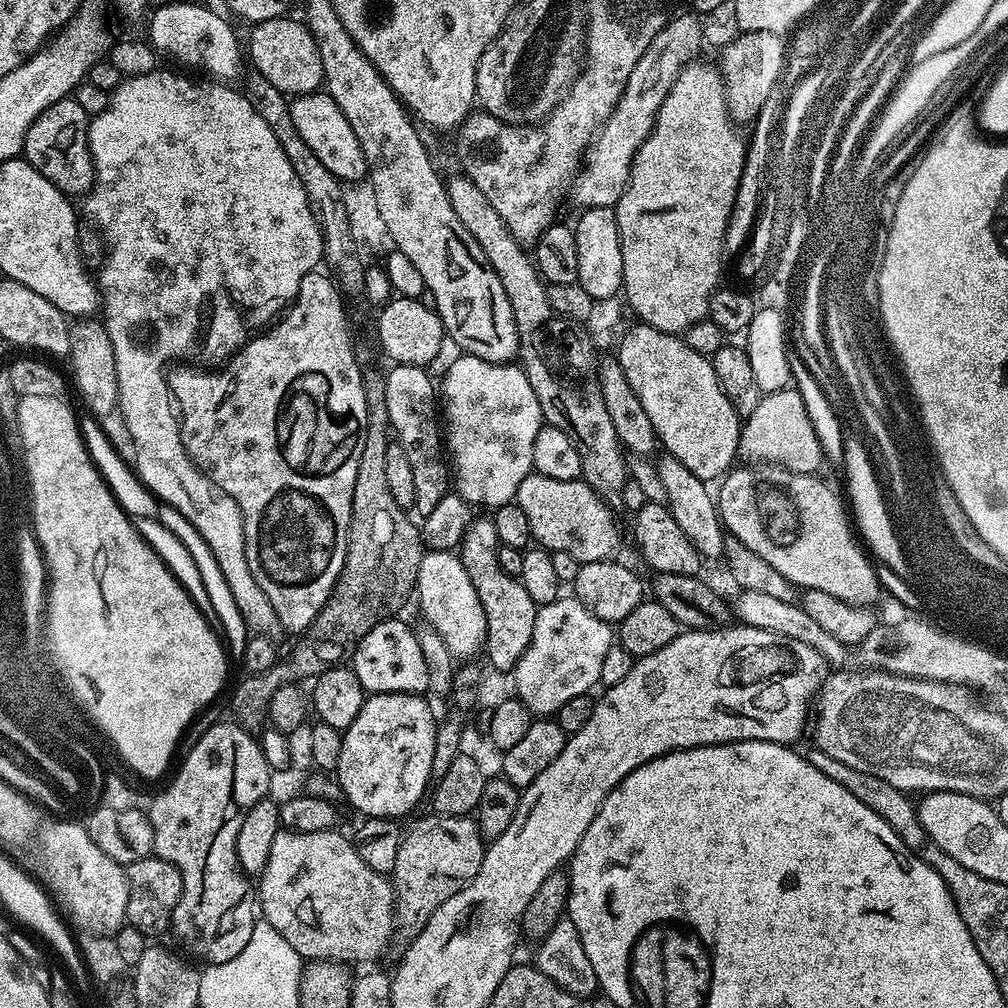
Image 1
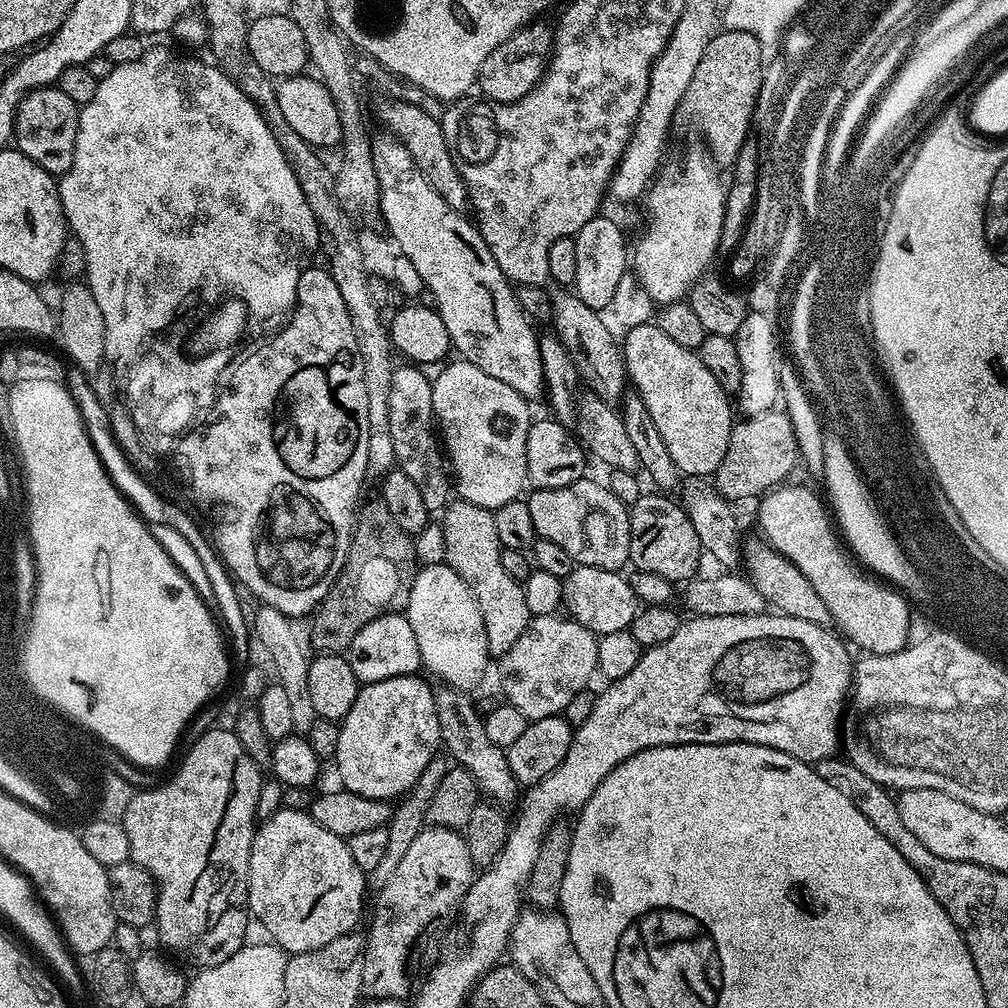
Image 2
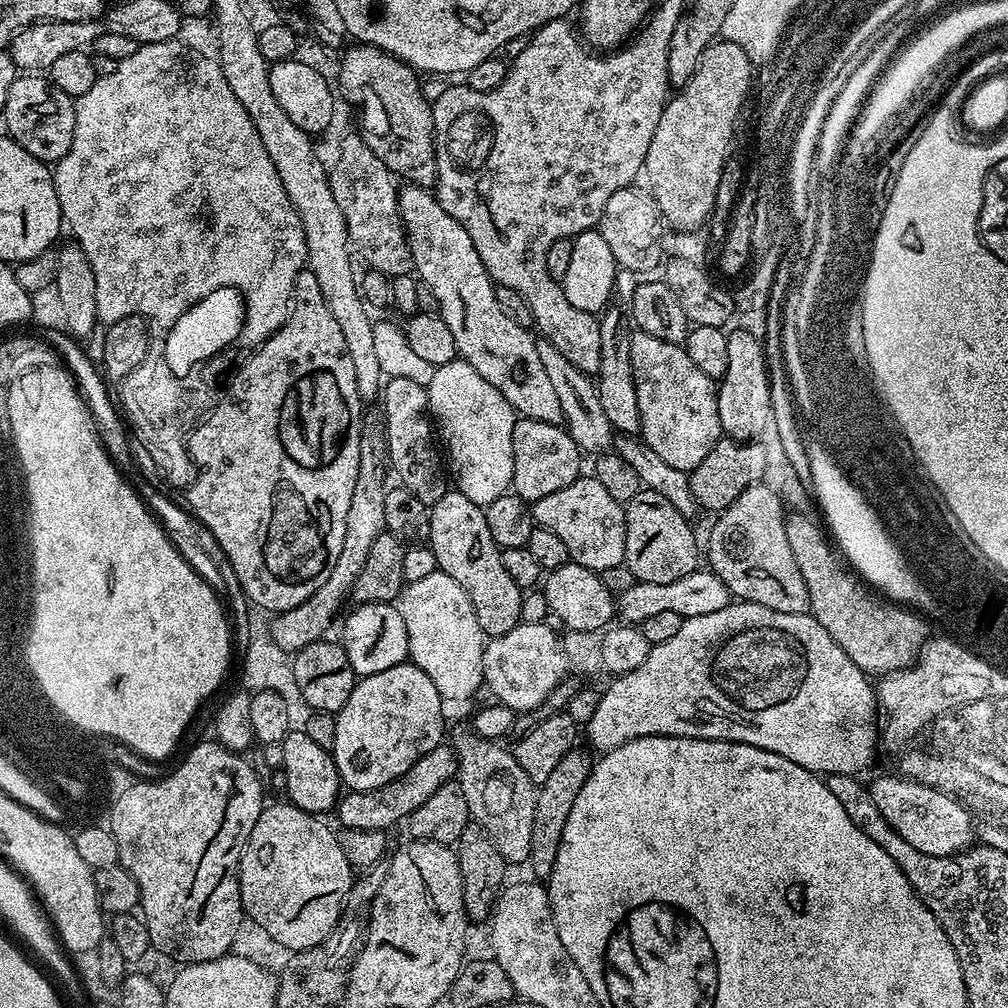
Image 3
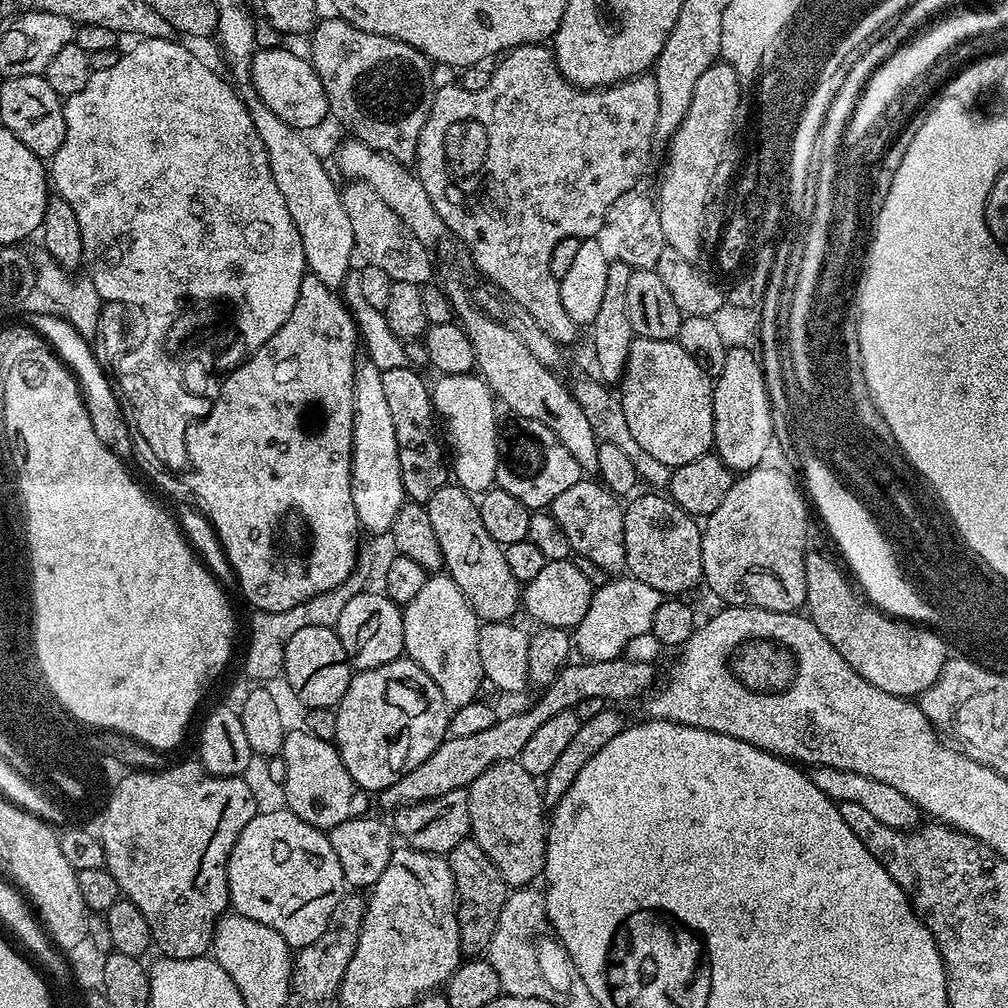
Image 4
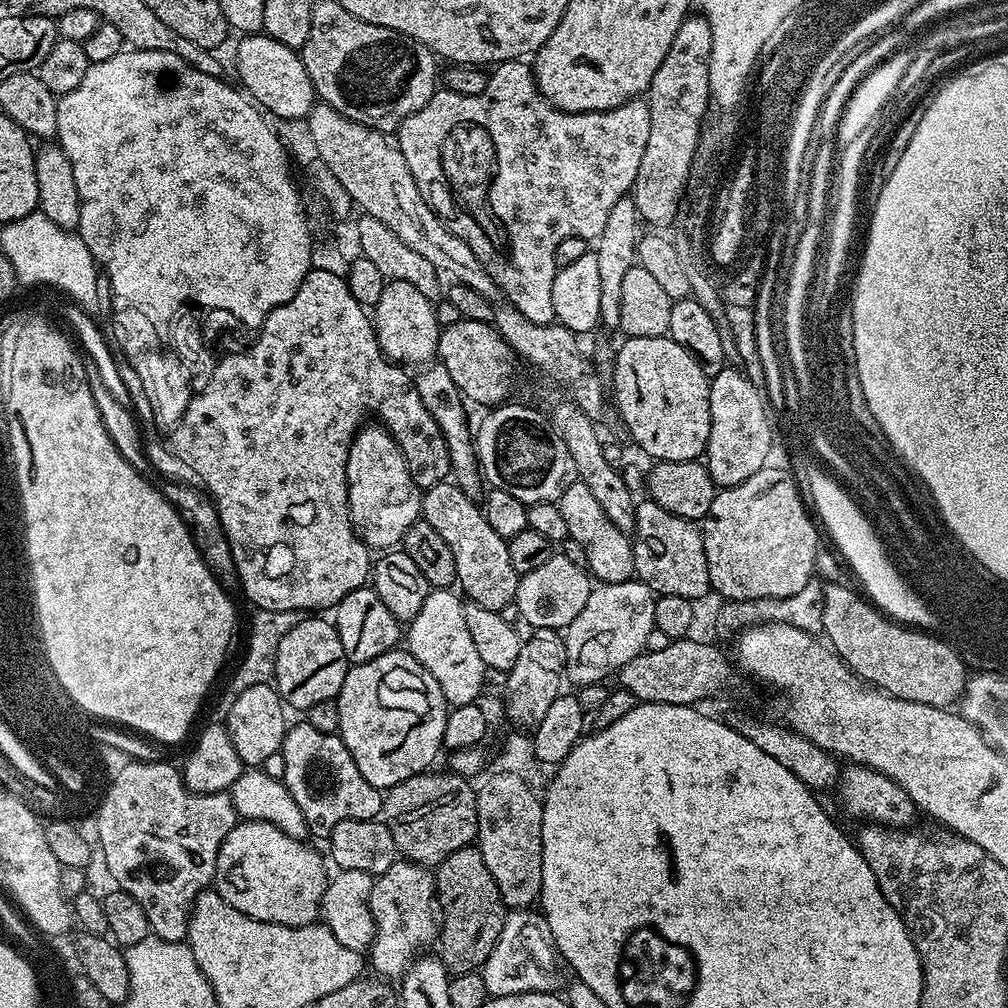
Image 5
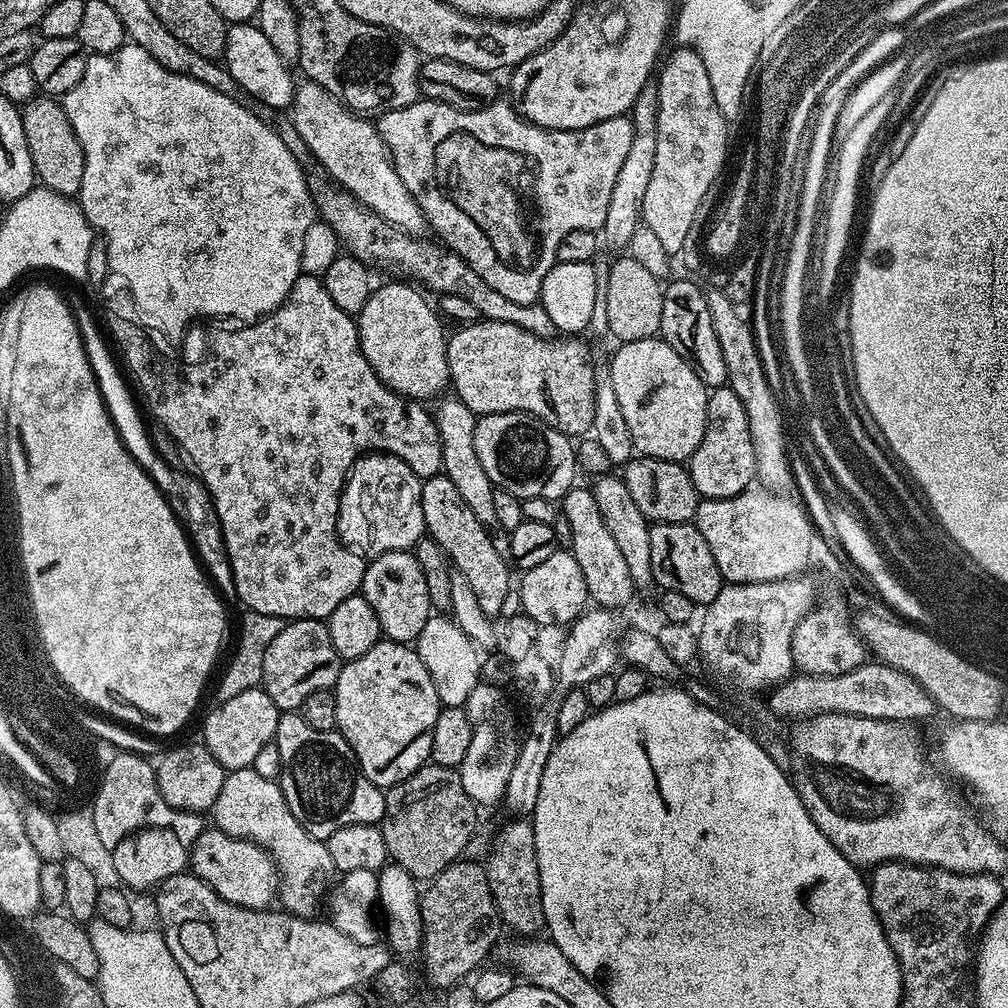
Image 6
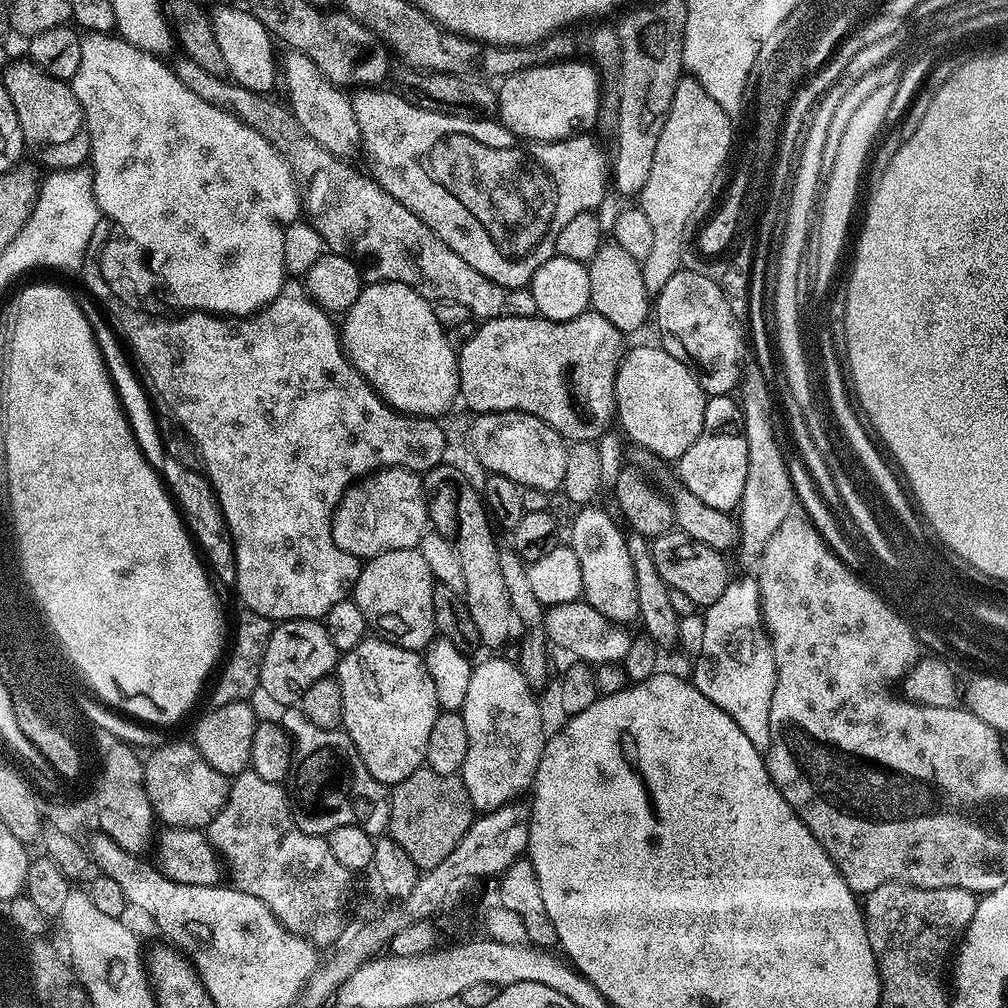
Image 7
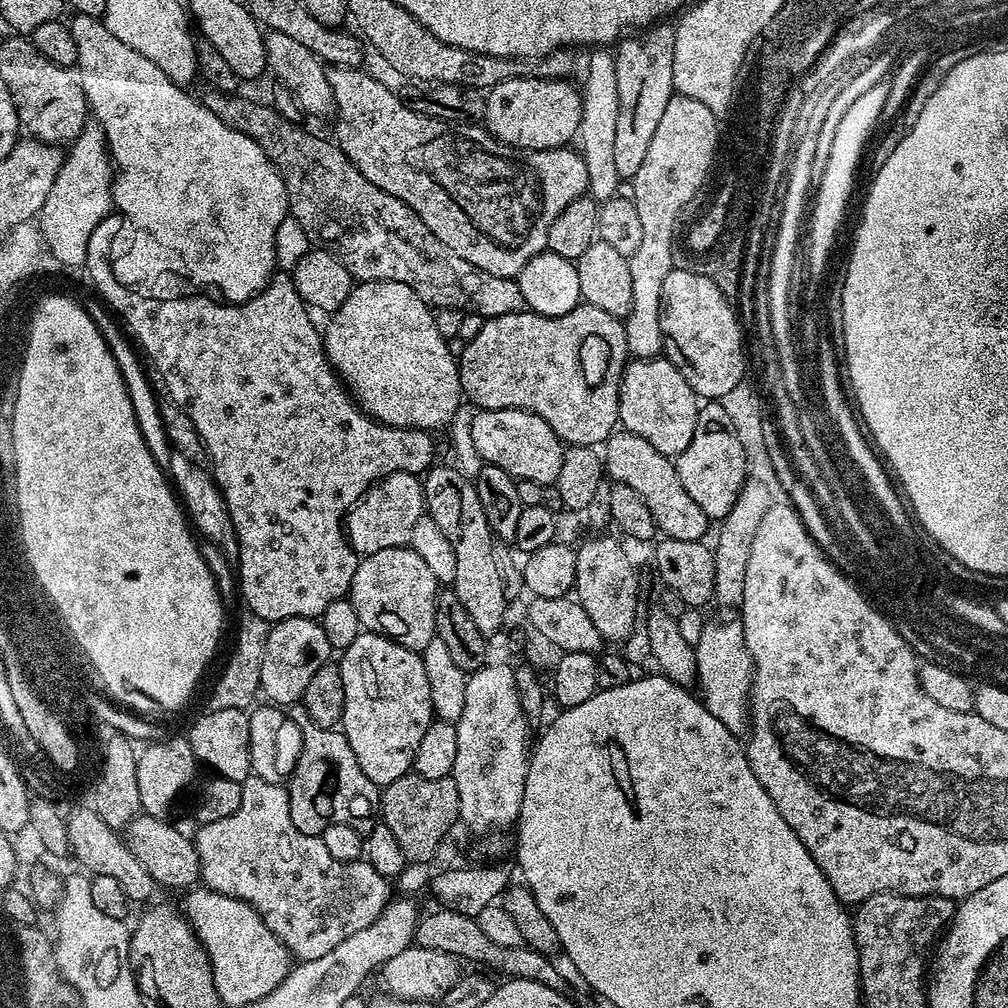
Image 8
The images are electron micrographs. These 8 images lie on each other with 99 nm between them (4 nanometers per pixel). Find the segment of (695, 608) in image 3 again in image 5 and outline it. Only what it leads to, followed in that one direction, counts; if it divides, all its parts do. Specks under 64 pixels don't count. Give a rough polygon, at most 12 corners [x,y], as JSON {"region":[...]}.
{"region":[[593,587],[563,631],[565,679],[603,683],[645,651],[655,597]]}

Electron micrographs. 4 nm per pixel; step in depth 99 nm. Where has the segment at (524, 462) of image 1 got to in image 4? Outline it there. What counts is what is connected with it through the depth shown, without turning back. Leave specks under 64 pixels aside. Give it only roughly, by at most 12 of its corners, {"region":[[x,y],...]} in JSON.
{"region":[[472,372],[441,375],[432,407],[465,492],[495,485],[498,401]]}

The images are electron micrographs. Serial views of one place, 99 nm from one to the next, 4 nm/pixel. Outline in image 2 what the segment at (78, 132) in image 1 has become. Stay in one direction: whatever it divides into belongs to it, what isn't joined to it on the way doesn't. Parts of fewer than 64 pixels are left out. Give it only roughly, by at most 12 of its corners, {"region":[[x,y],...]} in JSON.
{"region":[[59,86],[16,107],[14,144],[59,178],[74,162],[80,108]]}

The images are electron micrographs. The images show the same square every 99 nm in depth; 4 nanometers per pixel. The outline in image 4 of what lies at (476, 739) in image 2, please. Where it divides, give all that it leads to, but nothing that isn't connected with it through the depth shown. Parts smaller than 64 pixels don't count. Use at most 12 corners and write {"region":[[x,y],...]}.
{"region":[[519,759],[467,794],[472,838],[513,889],[543,873],[546,805]]}

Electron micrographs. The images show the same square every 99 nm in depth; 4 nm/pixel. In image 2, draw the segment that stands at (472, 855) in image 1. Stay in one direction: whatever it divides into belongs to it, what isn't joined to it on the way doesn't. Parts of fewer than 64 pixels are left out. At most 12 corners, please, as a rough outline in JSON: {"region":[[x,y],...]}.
{"region":[[426,826],[379,889],[363,995],[407,1001],[412,947],[459,913],[463,835]]}

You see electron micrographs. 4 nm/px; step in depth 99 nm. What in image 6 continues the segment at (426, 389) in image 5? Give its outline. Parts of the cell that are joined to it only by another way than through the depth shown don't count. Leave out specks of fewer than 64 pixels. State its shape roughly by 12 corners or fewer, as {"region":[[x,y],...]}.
{"region":[[460,399],[434,410],[443,473],[507,558],[509,531],[495,517],[490,482],[474,449],[478,418]]}

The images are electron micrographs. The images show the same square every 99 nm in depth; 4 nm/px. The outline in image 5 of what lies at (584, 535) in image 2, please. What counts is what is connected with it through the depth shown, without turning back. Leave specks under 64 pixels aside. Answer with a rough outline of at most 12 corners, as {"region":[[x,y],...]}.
{"region":[[579,482],[558,501],[600,584],[636,575],[629,533]]}

